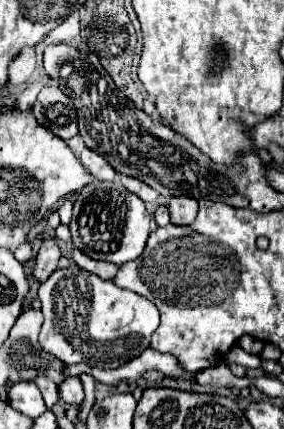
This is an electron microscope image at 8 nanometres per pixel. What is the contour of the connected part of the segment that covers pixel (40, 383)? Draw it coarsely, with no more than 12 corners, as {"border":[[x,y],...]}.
{"border":[[37,375],[47,409],[59,401],[57,383],[47,375]]}

